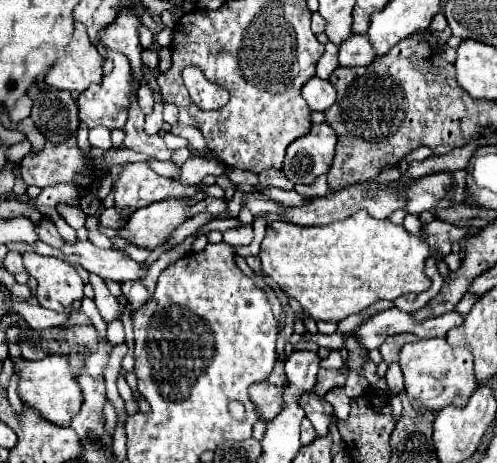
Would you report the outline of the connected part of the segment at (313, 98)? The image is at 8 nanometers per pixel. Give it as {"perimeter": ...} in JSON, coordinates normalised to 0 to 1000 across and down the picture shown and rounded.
{"perimeter":[[[630,164],[610,186],[610,212],[626,238],[654,242],[674,220],[674,190],[666,186],[662,173],[646,173],[646,168]]]}

